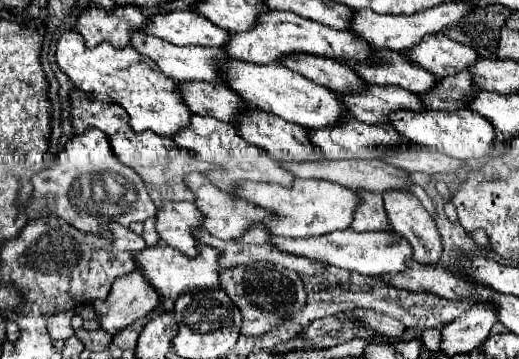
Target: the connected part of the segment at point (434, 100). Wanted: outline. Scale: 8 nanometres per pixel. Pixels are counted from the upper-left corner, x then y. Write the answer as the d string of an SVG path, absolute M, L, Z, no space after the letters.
M462 70L462 74L454 74L450 78L438 78L438 86L430 90L430 94L418 94L426 110L454 110L464 108L466 98L474 94L474 84L470 80L470 72Z

